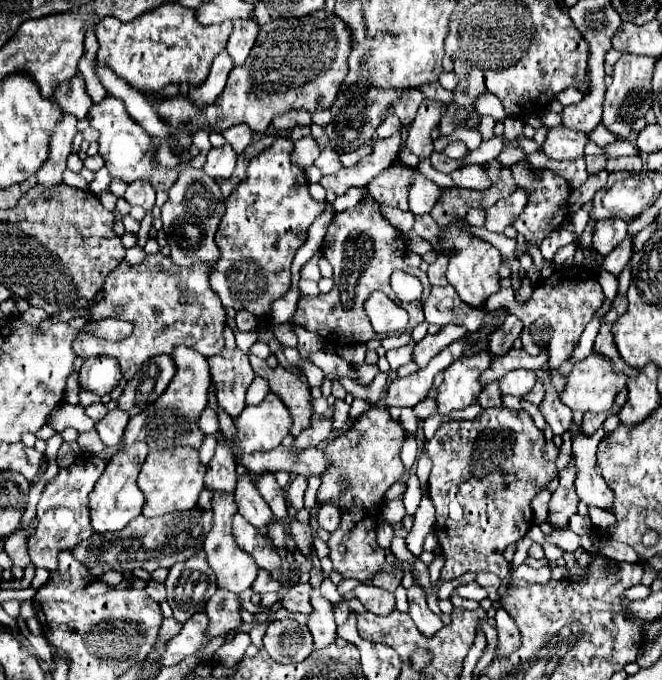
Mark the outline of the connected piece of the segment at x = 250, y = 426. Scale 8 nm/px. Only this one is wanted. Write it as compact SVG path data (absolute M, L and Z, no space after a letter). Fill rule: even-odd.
M269 393L259 405L245 407L235 425L239 429L235 457L271 451L289 435L291 413L275 393Z

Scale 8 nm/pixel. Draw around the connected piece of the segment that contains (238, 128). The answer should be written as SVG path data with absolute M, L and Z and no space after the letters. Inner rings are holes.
M239 123L239 125L233 125L231 129L225 129L223 137L235 149L235 153L243 153L243 149L251 143L253 133L251 133L251 129L247 125Z

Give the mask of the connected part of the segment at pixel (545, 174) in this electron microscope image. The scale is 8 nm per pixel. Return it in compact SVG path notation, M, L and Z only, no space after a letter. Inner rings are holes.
M521 159L519 163L515 163L515 165L511 167L511 171L513 171L515 183L517 183L521 189L525 189L527 195L529 195L525 209L523 209L523 213L515 219L513 227L515 227L517 233L521 233L527 241L541 245L543 237L547 237L547 233L551 233L553 229L557 229L557 227L565 221L567 211L569 211L567 199L569 199L571 187L569 187L569 183L567 183L563 177L559 177L559 173L555 173L555 171L551 171L551 169L535 169L535 167L531 167L531 165L527 163L527 159Z

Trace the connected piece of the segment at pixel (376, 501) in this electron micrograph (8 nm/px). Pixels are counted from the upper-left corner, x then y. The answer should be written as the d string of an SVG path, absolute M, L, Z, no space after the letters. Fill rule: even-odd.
M375 407L363 413L363 417L359 417L359 421L355 421L345 433L335 437L333 441L327 441L325 455L329 467L321 475L317 501L331 503L341 511L341 523L331 533L327 545L333 569L339 571L345 579L357 579L359 583L375 583L385 589L395 589L403 579L401 571L395 571L393 575L385 575L381 571L385 563L397 559L391 555L391 551L381 549L375 539L377 521L381 517L381 505L385 503L385 493L405 473L405 465L399 457L403 439L405 439L403 427L391 419L385 407ZM341 475L347 481L345 491L337 491L341 489ZM371 575L375 575L373 581L369 581Z

